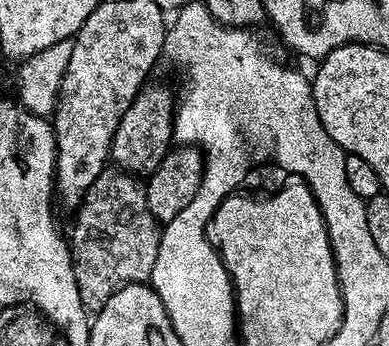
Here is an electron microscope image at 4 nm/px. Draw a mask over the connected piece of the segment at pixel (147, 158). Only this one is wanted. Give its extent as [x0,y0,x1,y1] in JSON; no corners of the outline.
[110,83,177,178]

